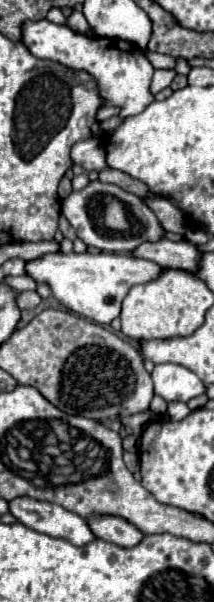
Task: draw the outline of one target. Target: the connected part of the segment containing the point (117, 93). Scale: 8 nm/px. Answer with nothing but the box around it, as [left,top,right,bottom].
[22,20,154,118]

